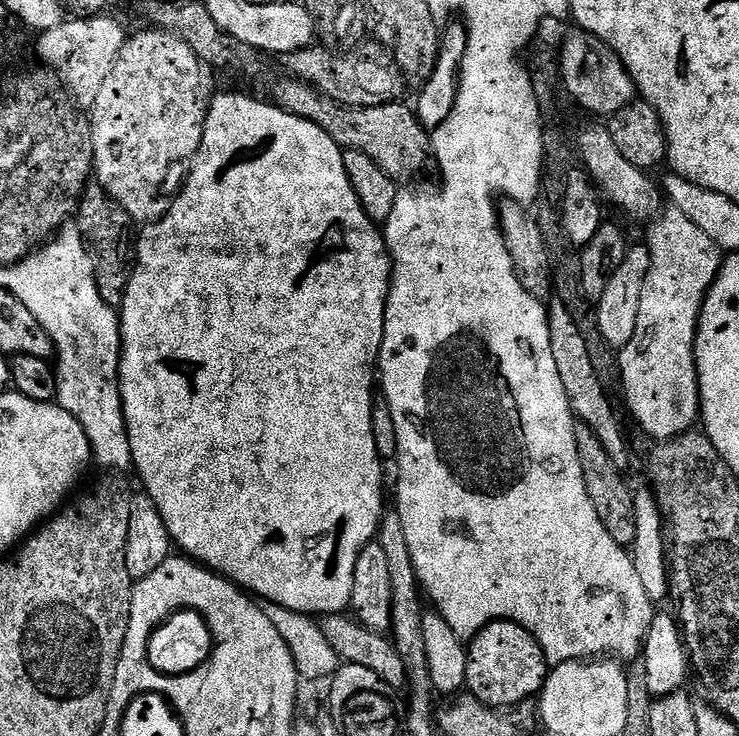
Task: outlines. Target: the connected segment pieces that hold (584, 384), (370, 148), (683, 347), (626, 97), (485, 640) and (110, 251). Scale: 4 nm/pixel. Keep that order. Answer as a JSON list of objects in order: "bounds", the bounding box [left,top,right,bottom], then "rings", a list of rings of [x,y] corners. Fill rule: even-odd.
[{"bounds":[547,299,628,470],"rings":[[[553,299],[547,305],[548,326],[550,332],[550,351],[554,353],[554,366],[558,366],[558,378],[562,378],[562,390],[566,390],[566,398],[572,407],[573,417],[579,423],[594,430],[594,438],[602,442],[606,454],[610,454],[610,462],[624,470],[628,464],[628,444],[624,441],[624,432],[620,429],[620,420],[612,409],[613,397],[602,388],[598,382],[598,374],[593,371],[589,352],[586,351],[586,341],[581,339],[581,332],[574,326],[570,312],[563,302]]]},{"bounds":[271,78,432,182],"rings":[[[283,78],[272,88],[271,99],[283,112],[294,114],[298,118],[306,118],[314,122],[342,150],[362,150],[369,158],[374,158],[378,166],[382,166],[391,180],[403,182],[408,176],[408,168],[416,164],[432,151],[429,129],[423,128],[415,111],[404,102],[387,104],[386,106],[370,106],[369,108],[343,108],[330,99],[320,95],[317,88],[307,84],[305,80]]]},{"bounds":[618,206,722,442],"rings":[[[671,206],[665,207],[647,228],[650,272],[644,279],[642,306],[638,306],[638,330],[618,357],[622,396],[631,416],[646,435],[653,436],[653,441],[663,442],[683,436],[700,415],[696,331],[706,294],[720,273],[722,250],[682,210]]]},{"bounds":[559,26,637,117],"rings":[[[576,26],[567,33],[560,48],[559,60],[563,91],[568,91],[573,102],[592,115],[589,117],[610,117],[637,99],[636,84],[618,54],[614,54],[610,46],[606,46],[598,37],[591,36],[583,28]]]},{"bounds":[467,620,550,710],"rings":[[[495,620],[486,625],[472,637],[467,645],[467,654],[467,691],[491,708],[507,710],[531,701],[543,689],[550,671],[542,646],[538,646],[534,634],[509,620]]]},{"bounds":[74,182,134,309],"rings":[[[98,182],[89,183],[80,195],[80,203],[76,205],[74,223],[82,234],[82,242],[90,254],[90,262],[94,266],[94,278],[98,286],[98,294],[102,294],[102,302],[119,309],[124,302],[124,291],[132,277],[130,265],[134,260],[134,221],[126,210]]]}]

